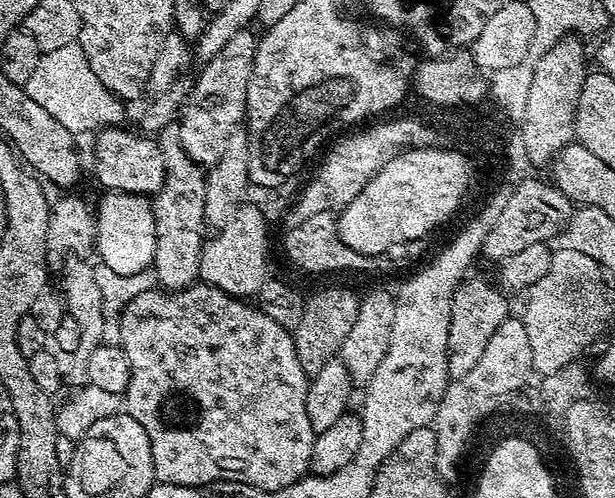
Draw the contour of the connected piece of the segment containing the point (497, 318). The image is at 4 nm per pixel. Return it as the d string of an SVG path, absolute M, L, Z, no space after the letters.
M465 278L456 288L456 293L452 299L450 306L450 326L448 327L448 374L449 377L455 378L464 376L474 366L474 362L478 362L478 358L482 355L482 350L486 350L486 342L490 342L490 334L494 334L494 330L498 330L498 326L502 326L504 320L509 319L508 312L509 297L495 283L492 284L488 280L472 280L473 278Z

